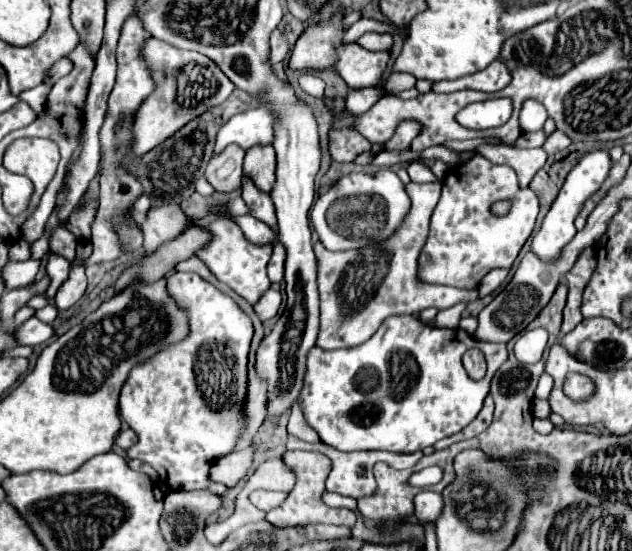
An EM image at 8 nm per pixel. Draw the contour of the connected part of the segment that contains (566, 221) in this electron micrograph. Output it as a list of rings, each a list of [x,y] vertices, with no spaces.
[[[596,150],[596,152],[586,154],[586,156],[572,168],[572,172],[566,176],[566,182],[564,182],[558,198],[554,200],[550,212],[548,212],[546,218],[544,218],[542,228],[538,230],[538,234],[536,234],[534,240],[532,240],[532,252],[534,252],[534,254],[538,254],[542,260],[554,260],[554,258],[558,258],[558,254],[562,252],[562,248],[564,248],[564,246],[574,238],[574,234],[576,234],[574,218],[576,218],[578,212],[582,210],[584,202],[600,188],[600,184],[604,182],[604,178],[606,178],[608,172],[610,172],[610,166],[612,166],[612,160],[610,160],[608,152]]]

